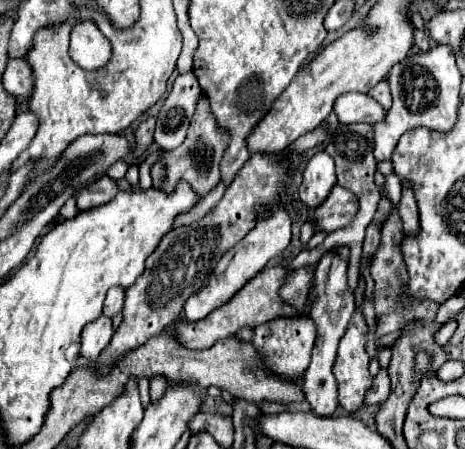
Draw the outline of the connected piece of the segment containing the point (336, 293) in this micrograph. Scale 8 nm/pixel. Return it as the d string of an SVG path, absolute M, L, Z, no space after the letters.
M333 250L325 252L317 264L315 280L309 290L309 300L311 300L309 318L317 326L317 340L315 340L315 348L313 348L311 366L303 378L303 392L305 392L305 400L309 402L313 412L317 412L319 416L333 416L333 412L339 406L337 380L333 376L333 362L337 356L339 340L345 334L349 318L355 312L355 296L351 294L351 290L347 286L347 264Z

